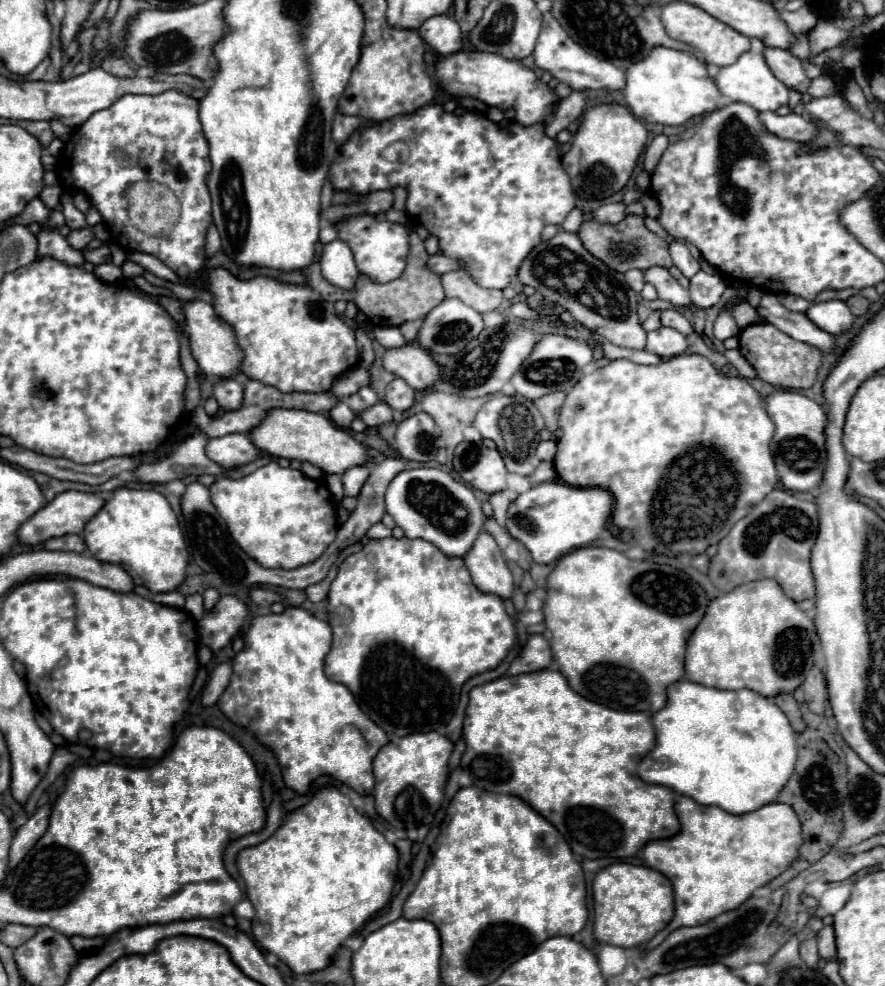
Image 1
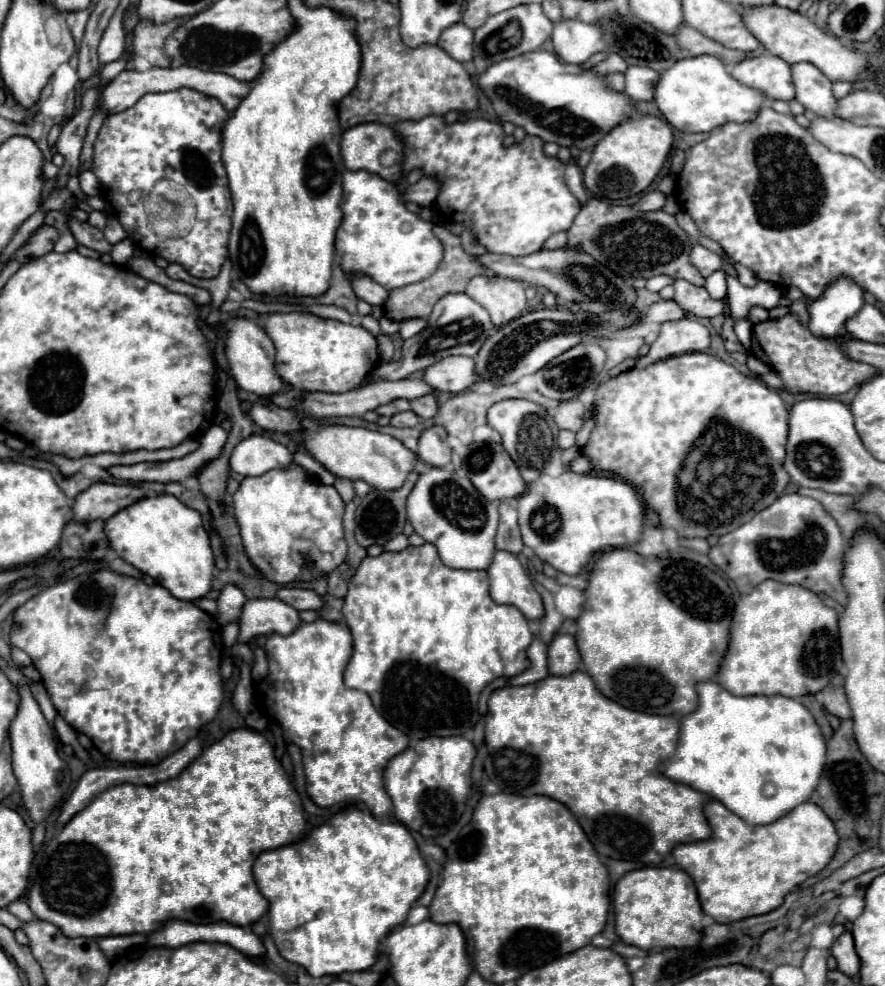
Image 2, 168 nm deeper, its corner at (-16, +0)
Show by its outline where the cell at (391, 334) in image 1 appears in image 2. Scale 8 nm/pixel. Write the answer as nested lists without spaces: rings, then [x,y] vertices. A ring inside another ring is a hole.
[[[448,293],[434,305],[434,311],[428,317],[426,329],[404,341],[402,357],[396,363],[378,365],[372,371],[372,377],[376,381],[380,381],[380,379],[398,381],[398,379],[410,377],[416,371],[424,371],[426,367],[430,367],[436,361],[442,361],[444,357],[450,357],[450,355],[472,357],[480,351],[482,343],[490,337],[490,333],[492,333],[492,323],[490,323],[488,311],[482,305],[472,301],[466,293]]]

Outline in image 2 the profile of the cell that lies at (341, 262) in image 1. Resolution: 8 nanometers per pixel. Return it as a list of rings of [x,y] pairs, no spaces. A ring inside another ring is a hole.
[[[352,277],[352,289],[354,293],[358,295],[358,299],[370,303],[370,305],[376,305],[376,307],[382,307],[384,301],[388,299],[388,291],[378,285],[376,281],[372,281],[370,277]]]

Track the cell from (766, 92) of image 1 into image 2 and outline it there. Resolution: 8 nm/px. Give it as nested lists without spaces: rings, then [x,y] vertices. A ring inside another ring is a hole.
[[[774,55],[748,57],[732,67],[732,77],[742,85],[760,89],[768,99],[794,99],[794,85],[790,75],[790,65]]]

